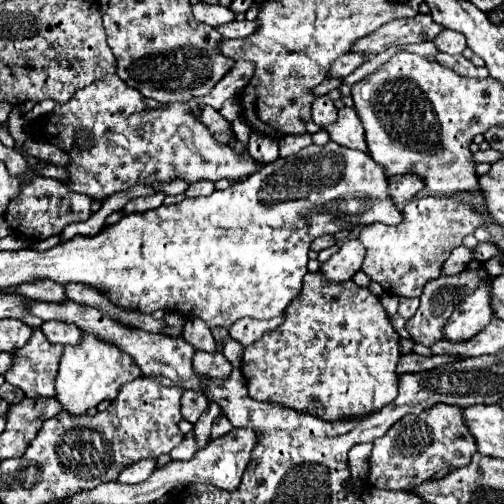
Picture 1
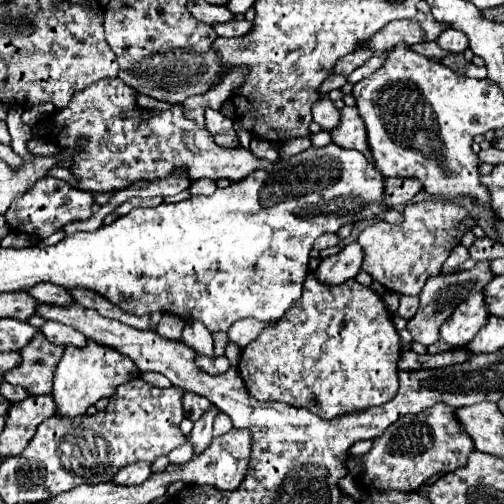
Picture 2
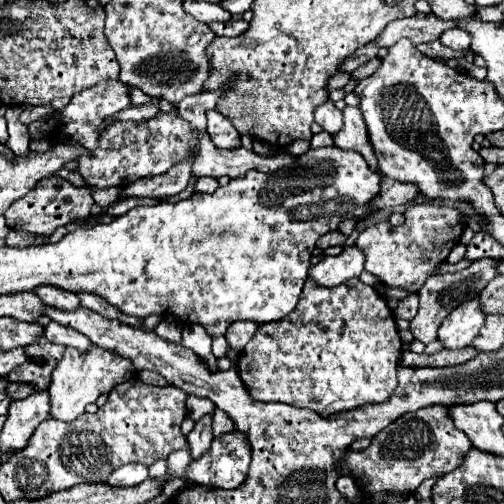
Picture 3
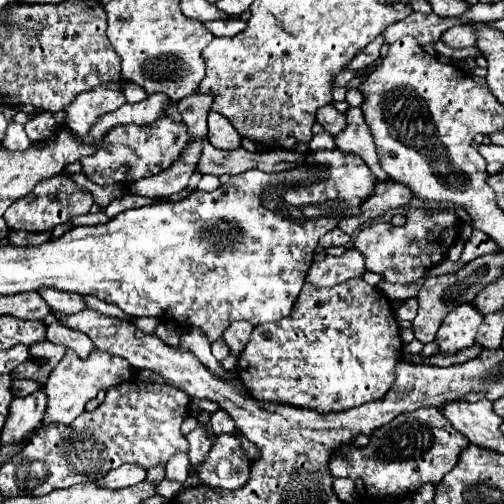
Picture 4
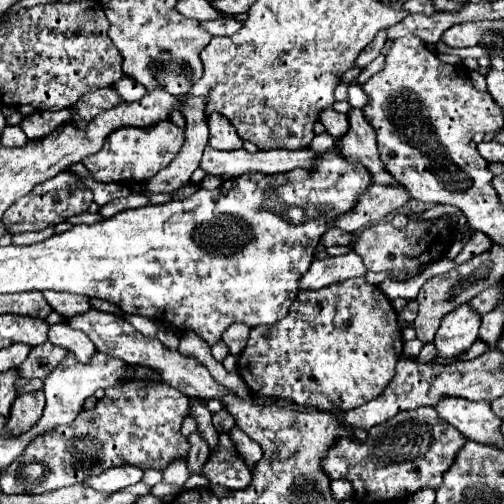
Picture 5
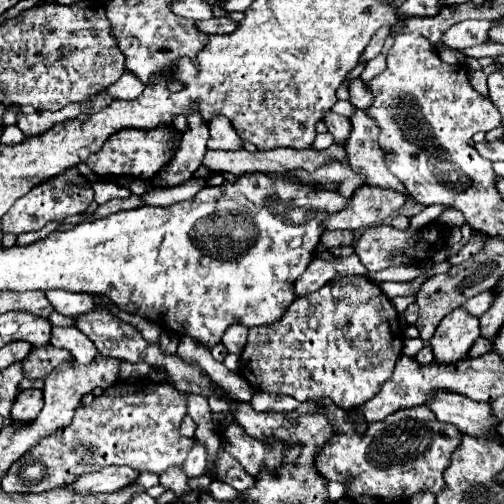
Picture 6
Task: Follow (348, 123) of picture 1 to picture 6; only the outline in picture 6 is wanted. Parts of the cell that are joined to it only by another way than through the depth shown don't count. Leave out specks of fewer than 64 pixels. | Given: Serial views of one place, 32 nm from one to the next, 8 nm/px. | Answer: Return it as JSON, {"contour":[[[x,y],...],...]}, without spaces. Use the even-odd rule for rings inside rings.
{"contour":[[[354,110],[350,122],[352,132],[344,142],[344,150],[352,168],[366,176],[366,184],[404,192],[404,184],[400,184],[400,180],[396,180],[396,176],[392,176],[384,164],[384,152],[380,152],[378,146],[380,128],[372,124],[372,118],[364,110]]]}

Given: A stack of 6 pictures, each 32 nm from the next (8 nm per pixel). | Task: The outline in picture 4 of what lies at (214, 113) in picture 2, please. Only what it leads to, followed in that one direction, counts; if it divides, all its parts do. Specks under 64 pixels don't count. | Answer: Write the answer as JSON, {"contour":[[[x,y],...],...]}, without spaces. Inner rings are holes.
{"contour":[[[208,112],[208,138],[220,150],[240,148],[240,134],[232,128],[230,120],[218,112]]]}

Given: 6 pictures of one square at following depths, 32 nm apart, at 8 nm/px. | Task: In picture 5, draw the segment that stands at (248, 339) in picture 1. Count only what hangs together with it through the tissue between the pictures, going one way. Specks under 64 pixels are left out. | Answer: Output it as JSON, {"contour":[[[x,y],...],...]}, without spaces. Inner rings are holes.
{"contour":[[[240,322],[232,324],[232,326],[222,334],[222,340],[228,344],[230,354],[238,356],[238,354],[244,350],[246,340],[248,340],[248,334],[250,334],[250,326],[248,326],[248,324],[240,324]]]}

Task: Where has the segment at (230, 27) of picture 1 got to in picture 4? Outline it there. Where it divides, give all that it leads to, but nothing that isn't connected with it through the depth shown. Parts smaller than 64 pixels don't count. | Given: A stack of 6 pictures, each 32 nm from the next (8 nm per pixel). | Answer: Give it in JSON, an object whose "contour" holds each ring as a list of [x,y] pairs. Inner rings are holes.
{"contour":[[[228,18],[228,20],[216,20],[212,24],[206,24],[214,36],[236,36],[246,28],[244,20],[238,18]]]}

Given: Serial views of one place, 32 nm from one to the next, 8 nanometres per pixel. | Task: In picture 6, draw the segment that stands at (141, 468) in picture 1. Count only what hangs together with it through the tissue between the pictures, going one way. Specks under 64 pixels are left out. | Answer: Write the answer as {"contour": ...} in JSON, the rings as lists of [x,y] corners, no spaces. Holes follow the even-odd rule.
{"contour":[[[108,466],[100,472],[90,472],[88,476],[82,476],[72,486],[76,488],[76,492],[116,492],[128,484],[134,484],[138,476],[140,472],[130,466]]]}

